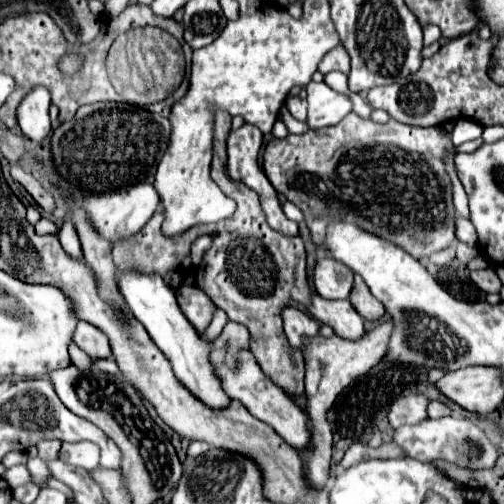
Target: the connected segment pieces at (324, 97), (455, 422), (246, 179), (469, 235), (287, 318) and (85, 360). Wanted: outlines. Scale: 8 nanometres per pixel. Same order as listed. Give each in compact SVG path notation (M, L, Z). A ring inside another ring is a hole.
M309 83L307 87L307 101L309 101L309 115L307 123L311 129L337 125L343 121L345 115L353 111L353 103L347 95L333 91L325 83Z
M439 417L439 419L423 419L417 425L403 425L393 431L391 435L393 443L397 443L407 457L413 457L421 463L433 463L437 459L455 463L459 467L467 469L493 469L495 461L499 457L499 449L489 441L489 437L469 419L465 417ZM467 443L475 443L481 447L479 457L469 457L467 455Z
M245 123L241 129L237 131L231 131L229 139L227 139L227 153L229 153L229 161L227 161L227 171L229 175L235 179L235 181L241 181L245 183L249 189L253 189L259 199L261 199L261 207L263 207L263 213L267 215L267 223L271 225L271 229L287 235L287 237L297 237L299 235L299 229L297 229L297 223L295 221L289 221L283 211L281 211L281 203L279 203L279 197L277 197L277 191L273 189L273 185L269 183L267 175L263 173L263 169L259 167L259 149L261 149L261 141L263 141L263 135L257 127Z
M457 215L457 221L455 221L455 237L457 237L459 241L471 243L471 247L477 245L477 243L475 243L475 227L471 227L471 221L469 221L469 219L463 219L463 217L459 217L459 215Z
M285 307L283 309L283 325L285 325L285 335L291 343L291 347L297 351L303 351L305 339L319 337L319 323L299 309Z
M69 343L69 355L71 355L73 365L75 365L75 367L79 367L81 371L85 371L85 369L91 369L91 367L93 367L91 357L89 357L89 355L85 355L83 351L79 351L79 347L77 347L77 345L73 345L73 343Z

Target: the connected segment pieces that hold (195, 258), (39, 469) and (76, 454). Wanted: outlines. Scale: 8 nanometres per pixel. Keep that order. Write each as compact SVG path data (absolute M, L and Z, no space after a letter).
M201 235L201 237L197 237L193 241L193 245L191 245L191 263L193 263L193 267L199 265L199 261L201 261L203 253L205 253L207 245L211 245L211 237L209 235Z
M39 457L29 458L29 461L27 461L27 469L29 469L29 473L31 473L31 477L35 481L41 481L41 479L47 479L49 477L47 475L47 467L45 467L45 463Z
M77 441L77 443L63 443L59 451L59 459L83 467L91 471L93 467L99 465L99 447L91 441Z

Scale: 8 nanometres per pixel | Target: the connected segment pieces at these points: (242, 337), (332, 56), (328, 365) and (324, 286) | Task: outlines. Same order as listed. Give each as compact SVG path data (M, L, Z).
M229 321L229 323L225 325L223 333L215 339L213 345L215 345L215 347L229 345L229 357L227 357L227 359L229 359L229 363L233 363L235 353L237 353L239 349L247 349L247 347L249 347L249 331L247 331L247 327Z
M343 45L331 49L323 61L319 63L319 71L325 75L329 71L341 71L341 73L347 73L349 71L349 55L347 55L347 49Z
M389 319L379 323L375 329L367 331L357 341L343 339L343 337L331 337L331 339L323 337L323 343L315 343L315 347L307 351L305 355L305 395L307 395L305 413L307 413L307 427L311 433L311 447L301 449L299 455L303 461L305 479L307 483L311 483L311 487L323 489L329 481L329 463L331 463L331 445L333 445L331 443L333 433L327 421L329 407L353 379L357 379L359 375L365 375L375 363L379 363L387 355L391 331L393 331L393 321Z
M317 259L313 273L315 291L323 299L347 299L353 285L353 273L333 259Z

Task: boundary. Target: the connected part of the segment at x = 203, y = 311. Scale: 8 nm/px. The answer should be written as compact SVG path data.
M179 287L177 289L177 303L181 305L183 315L195 327L197 333L203 333L211 321L215 305L199 287Z

